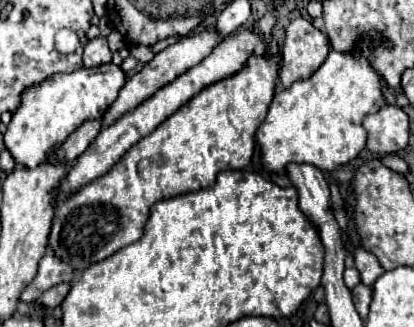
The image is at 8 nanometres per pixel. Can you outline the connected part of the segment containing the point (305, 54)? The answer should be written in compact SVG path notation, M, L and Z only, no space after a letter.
M297 18L287 26L283 54L283 66L279 72L279 80L283 86L291 86L301 78L309 78L321 62L325 62L331 46L327 36L313 28L313 24L305 18Z

